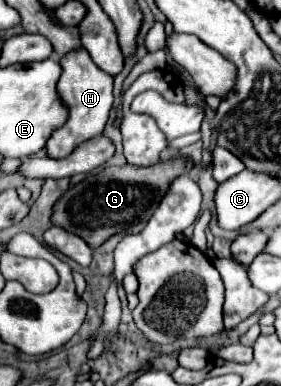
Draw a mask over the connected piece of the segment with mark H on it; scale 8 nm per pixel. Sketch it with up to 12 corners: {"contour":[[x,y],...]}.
{"contour":[[85,48],[59,58],[69,116],[45,146],[55,158],[99,136],[113,106],[113,76]]}

